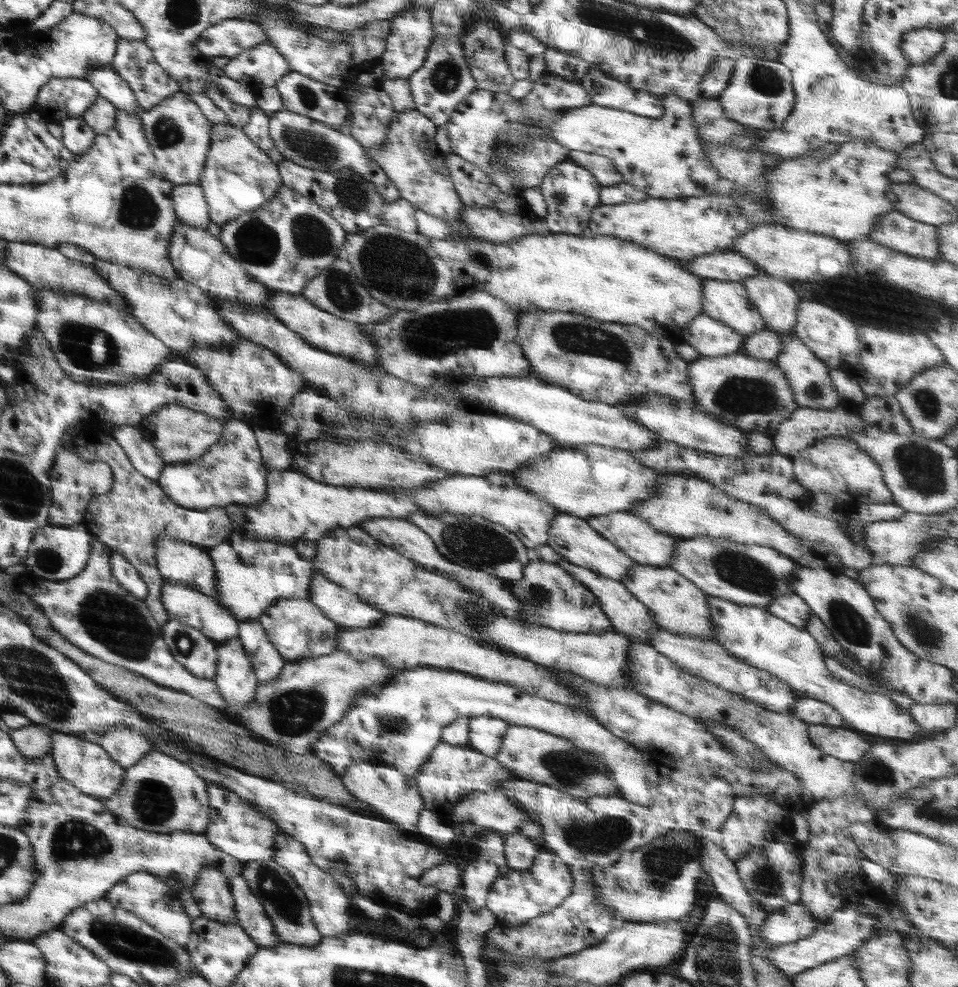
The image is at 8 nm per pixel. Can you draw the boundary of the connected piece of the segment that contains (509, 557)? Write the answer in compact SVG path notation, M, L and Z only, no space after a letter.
M418 510L409 515L412 524L418 525L434 540L436 548L450 561L470 569L476 569L500 578L520 580L525 566L531 561L526 552L528 548L506 527L495 523L478 514L466 516L460 512L442 512L433 516Z

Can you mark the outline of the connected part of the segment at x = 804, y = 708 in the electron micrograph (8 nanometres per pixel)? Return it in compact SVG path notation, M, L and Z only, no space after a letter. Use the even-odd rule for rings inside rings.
M800 696L792 706L792 715L808 724L845 727L843 717L833 706L821 700Z

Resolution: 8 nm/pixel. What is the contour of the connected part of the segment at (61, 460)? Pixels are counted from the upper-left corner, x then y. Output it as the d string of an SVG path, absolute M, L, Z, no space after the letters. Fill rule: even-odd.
M61 447L57 451L57 458L54 462L55 466L50 470L50 487L53 488L53 504L50 506L50 524L62 525L63 527L73 527L80 524L84 520L84 515L86 514L86 508L90 504L90 500L93 500L96 495L102 495L114 484L113 468L110 467L106 461L84 461L76 455L76 450L73 447L68 449L66 447Z

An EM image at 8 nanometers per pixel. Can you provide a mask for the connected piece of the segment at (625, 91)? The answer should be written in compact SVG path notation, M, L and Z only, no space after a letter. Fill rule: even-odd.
M592 65L580 83L594 105L625 110L648 118L664 115L662 96L632 88L597 66Z

